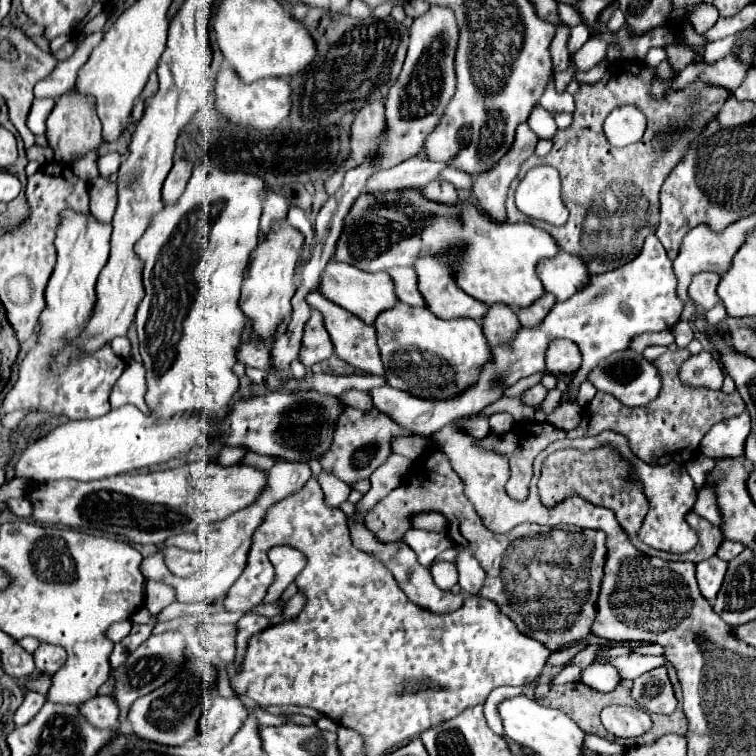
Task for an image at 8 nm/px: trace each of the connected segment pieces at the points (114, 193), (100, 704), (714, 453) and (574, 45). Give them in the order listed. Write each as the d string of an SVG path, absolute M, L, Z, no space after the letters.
M96 177L88 185L90 191L90 213L100 221L112 221L112 215L118 205L118 185L102 177Z
M112 695L108 697L92 697L90 701L80 705L80 711L84 711L84 717L100 729L116 729L120 707Z
M748 413L716 423L700 443L700 453L712 459L734 459L744 455L744 443L750 433Z
M576 25L576 27L572 27L570 41L568 41L568 51L570 51L570 53L576 53L588 39L590 39L590 31L588 31L586 25Z

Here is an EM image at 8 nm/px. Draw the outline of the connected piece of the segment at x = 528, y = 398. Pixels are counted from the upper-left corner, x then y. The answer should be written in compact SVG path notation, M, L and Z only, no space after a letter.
M538 383L538 385L534 385L532 389L528 389L528 391L522 395L522 403L524 403L524 405L538 405L538 403L544 401L546 393L548 393L548 391Z

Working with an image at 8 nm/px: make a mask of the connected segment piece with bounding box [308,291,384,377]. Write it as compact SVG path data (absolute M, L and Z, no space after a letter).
M312 291L312 295L308 295L308 303L318 309L324 315L324 325L330 333L330 339L334 343L334 351L340 359L344 359L346 363L350 363L352 367L368 373L368 375L384 375L384 367L380 361L380 351L376 345L376 329L372 325L366 325L362 319L358 319L354 313L342 309L340 305L328 301L320 291Z

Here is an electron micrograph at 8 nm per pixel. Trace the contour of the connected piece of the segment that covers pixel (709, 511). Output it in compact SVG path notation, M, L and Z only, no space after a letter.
M702 487L698 491L698 501L694 505L694 511L700 513L704 519L708 519L712 525L720 525L722 523L720 509L718 509L718 503L716 503L716 495L708 487Z

